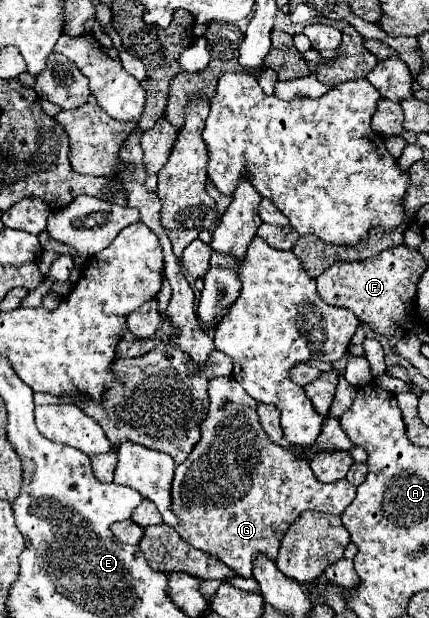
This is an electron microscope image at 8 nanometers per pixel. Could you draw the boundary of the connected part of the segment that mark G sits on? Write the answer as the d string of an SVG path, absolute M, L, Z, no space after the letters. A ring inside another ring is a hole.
M215 376L215 378L209 380L209 402L211 402L211 404L209 404L207 418L205 418L203 424L201 424L201 440L195 444L193 452L189 454L189 458L187 458L183 464L179 464L179 466L175 468L175 480L173 480L173 492L171 492L171 496L173 496L173 506L171 506L171 508L173 508L173 512L179 516L179 528L175 528L175 530L177 530L177 534L179 534L187 544L191 544L191 546L197 548L197 550L205 550L207 554L219 558L219 560L221 560L223 564L227 564L237 576L251 578L251 576L253 576L253 564L255 564L257 556L263 554L263 556L267 556L269 560L275 560L277 554L279 554L279 546L281 546L281 540L283 540L287 528L291 528L291 524L293 524L303 512L307 512L307 510L317 510L317 512L341 514L341 512L353 502L357 488L355 488L353 484L349 484L347 480L339 480L339 482L331 482L331 484L319 482L319 480L315 478L315 474L313 474L313 470L311 470L307 458L303 460L303 458L297 456L293 450L285 450L285 448L281 448L281 446L277 446L277 444L271 444L269 438L267 438L267 434L263 432L259 420L257 420L257 404L259 404L259 402L257 402L255 398L247 396L247 392L243 392L243 386L235 384L235 380L231 380L231 376Z

